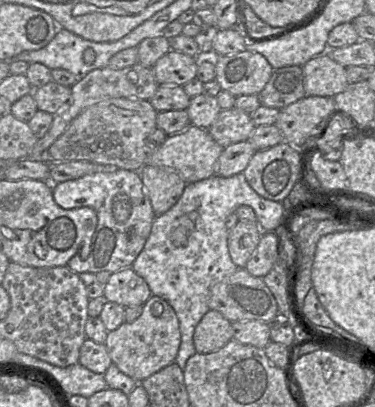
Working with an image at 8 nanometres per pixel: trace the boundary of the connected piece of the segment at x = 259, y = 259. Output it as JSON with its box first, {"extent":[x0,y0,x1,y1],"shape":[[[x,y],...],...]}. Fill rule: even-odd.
{"extent":[245,232,279,278],"shape":[[[263,232],[257,248],[245,269],[254,277],[263,278],[278,259],[279,238],[275,232]]]}

